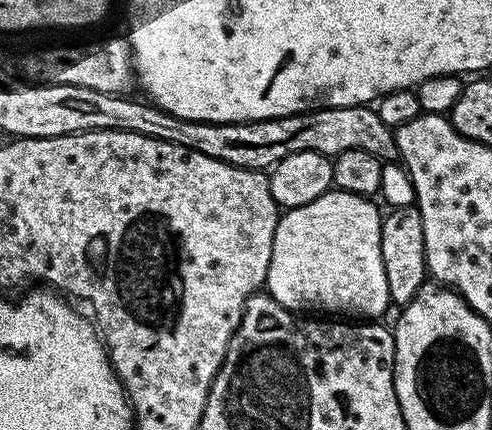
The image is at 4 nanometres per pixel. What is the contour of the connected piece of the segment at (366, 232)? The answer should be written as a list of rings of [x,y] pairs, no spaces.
[[[330,190],[323,193],[315,202],[307,202],[307,206],[291,208],[280,213],[275,230],[275,242],[271,246],[271,262],[267,266],[267,278],[264,287],[279,306],[288,308],[294,314],[317,314],[322,308],[322,313],[336,314],[341,318],[360,318],[365,322],[376,321],[386,310],[390,303],[389,291],[387,290],[387,270],[383,270],[383,250],[381,249],[381,221],[383,219],[382,209],[377,209],[373,205],[374,201],[367,196],[342,192],[340,190]]]

